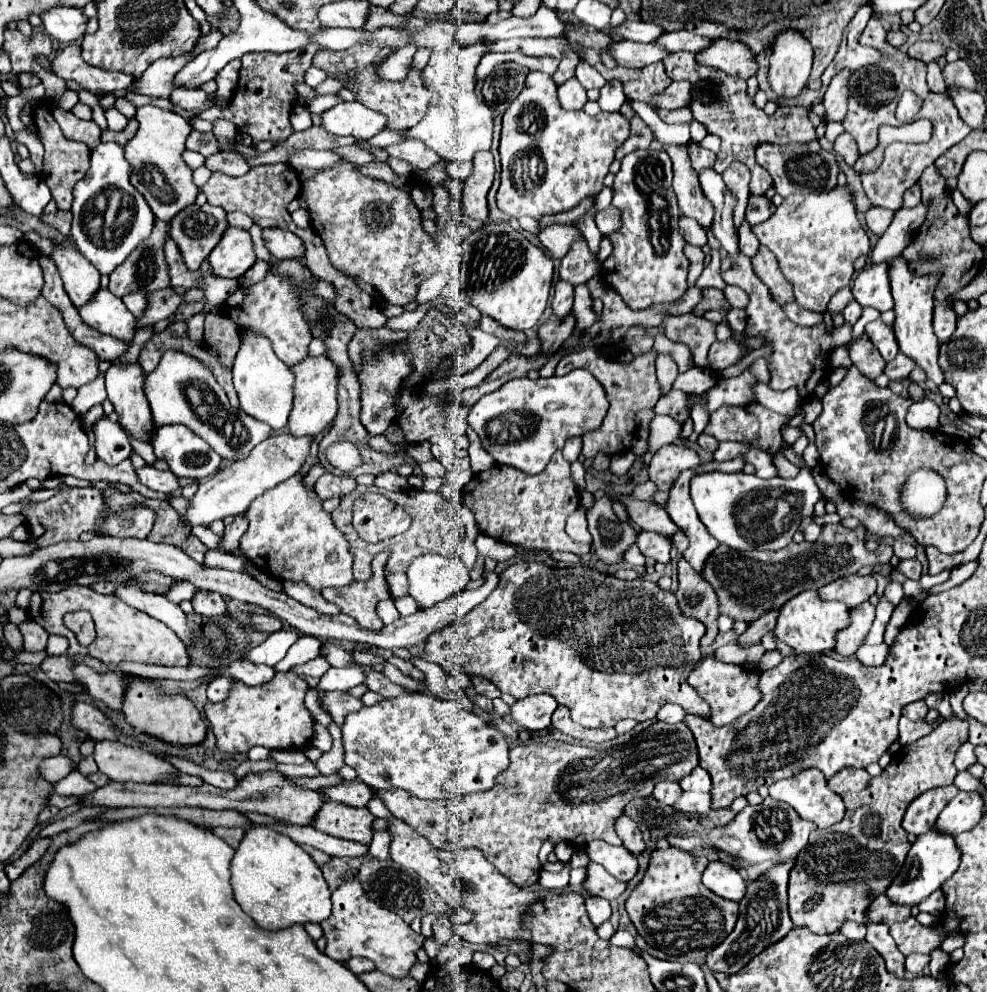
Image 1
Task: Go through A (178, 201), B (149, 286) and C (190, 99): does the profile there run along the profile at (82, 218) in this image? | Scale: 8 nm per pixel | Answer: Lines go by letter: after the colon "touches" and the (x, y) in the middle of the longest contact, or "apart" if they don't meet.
A: touches (135, 186)
B: touches (135, 248)
C: apart

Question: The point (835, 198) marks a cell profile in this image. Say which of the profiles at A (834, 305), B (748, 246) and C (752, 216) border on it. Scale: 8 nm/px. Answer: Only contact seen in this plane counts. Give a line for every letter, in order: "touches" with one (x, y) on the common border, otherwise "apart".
A: touches (834, 294)
B: touches (755, 235)
C: touches (766, 219)

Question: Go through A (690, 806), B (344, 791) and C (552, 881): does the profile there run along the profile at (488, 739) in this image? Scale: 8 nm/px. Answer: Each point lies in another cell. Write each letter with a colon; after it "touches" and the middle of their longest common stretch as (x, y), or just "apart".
A: apart
B: touches (365, 783)
C: apart

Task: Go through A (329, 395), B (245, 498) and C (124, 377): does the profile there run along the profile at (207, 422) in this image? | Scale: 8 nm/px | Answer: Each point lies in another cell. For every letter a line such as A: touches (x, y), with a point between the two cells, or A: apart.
A: apart
B: touches (250, 451)
C: touches (148, 401)

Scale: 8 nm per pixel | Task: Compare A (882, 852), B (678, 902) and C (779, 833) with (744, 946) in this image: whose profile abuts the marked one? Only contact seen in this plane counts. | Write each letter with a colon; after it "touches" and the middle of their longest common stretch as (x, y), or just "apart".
A: touches (787, 895)
B: touches (727, 936)
C: touches (782, 862)

